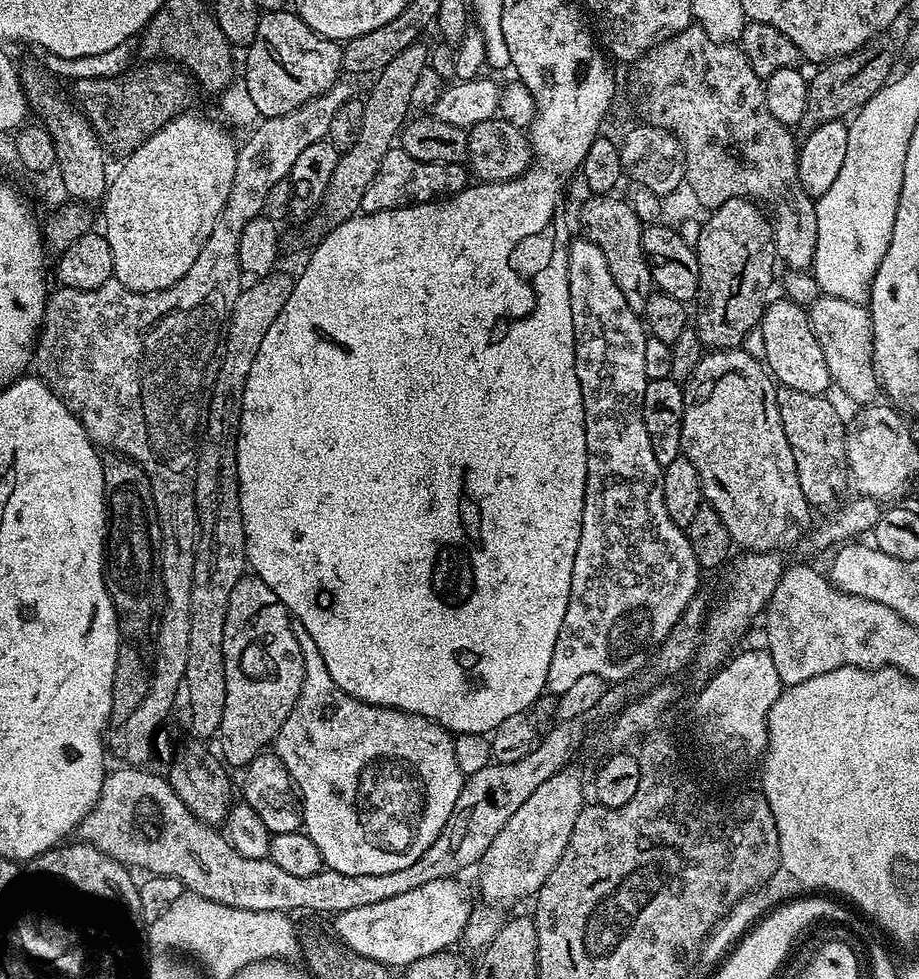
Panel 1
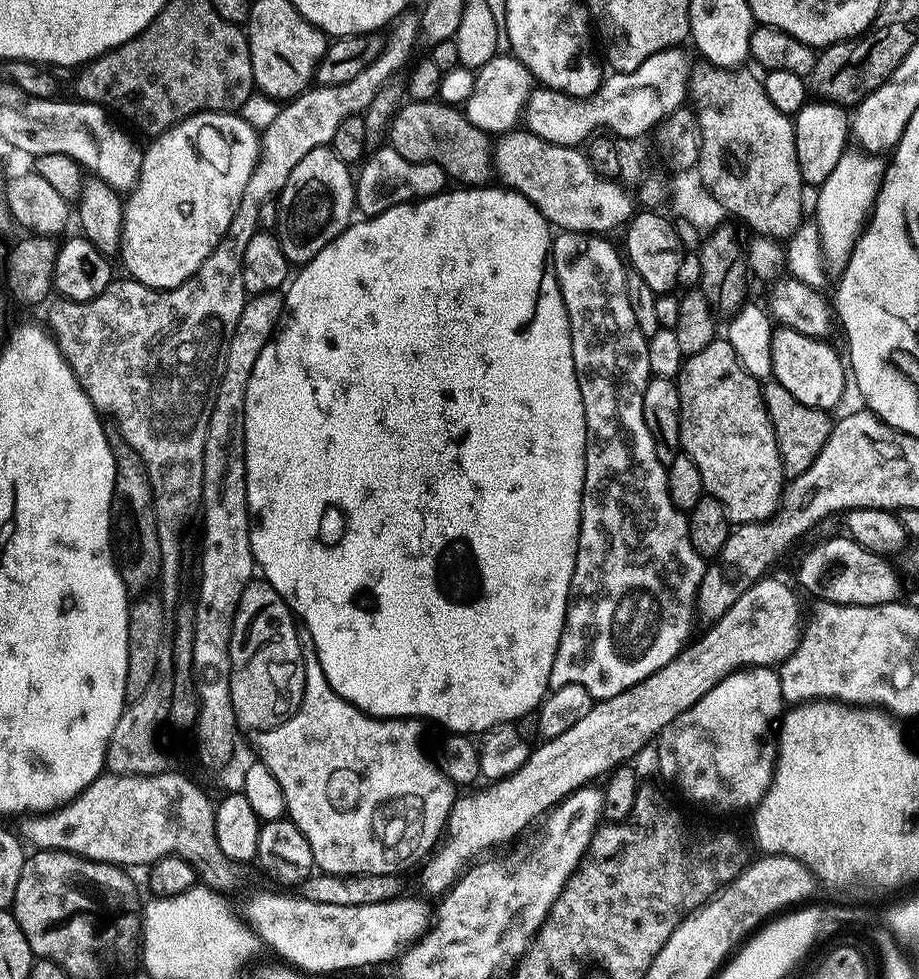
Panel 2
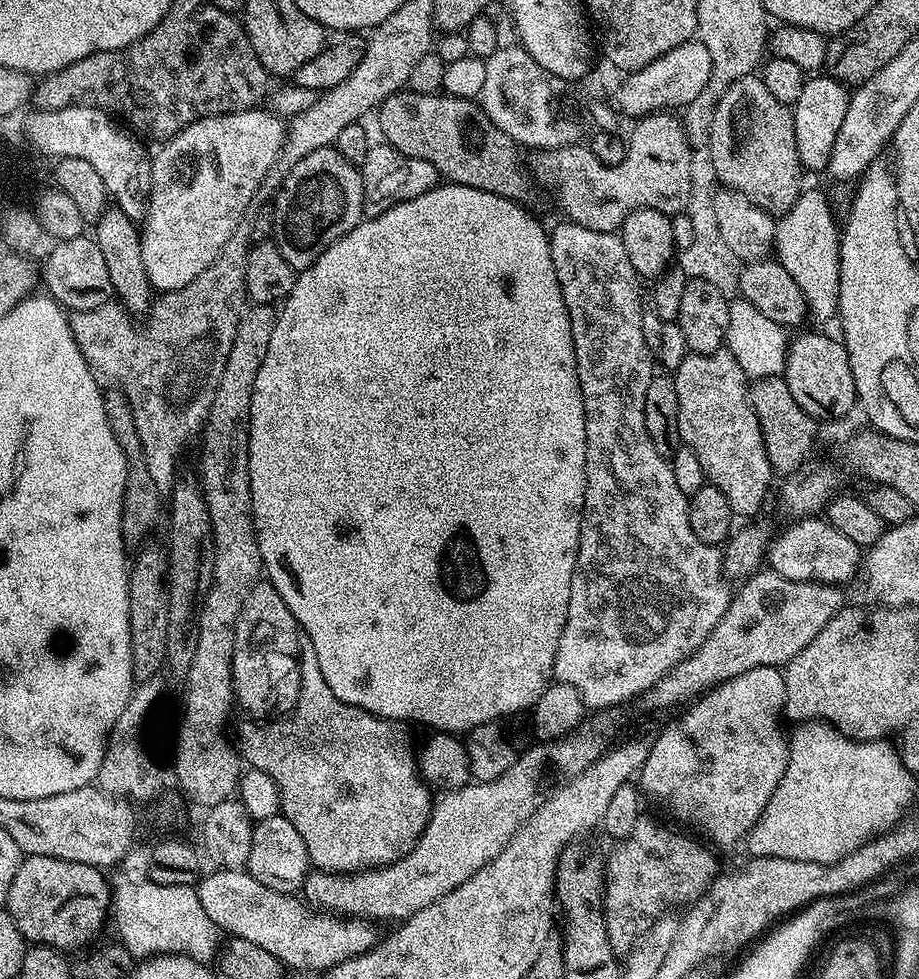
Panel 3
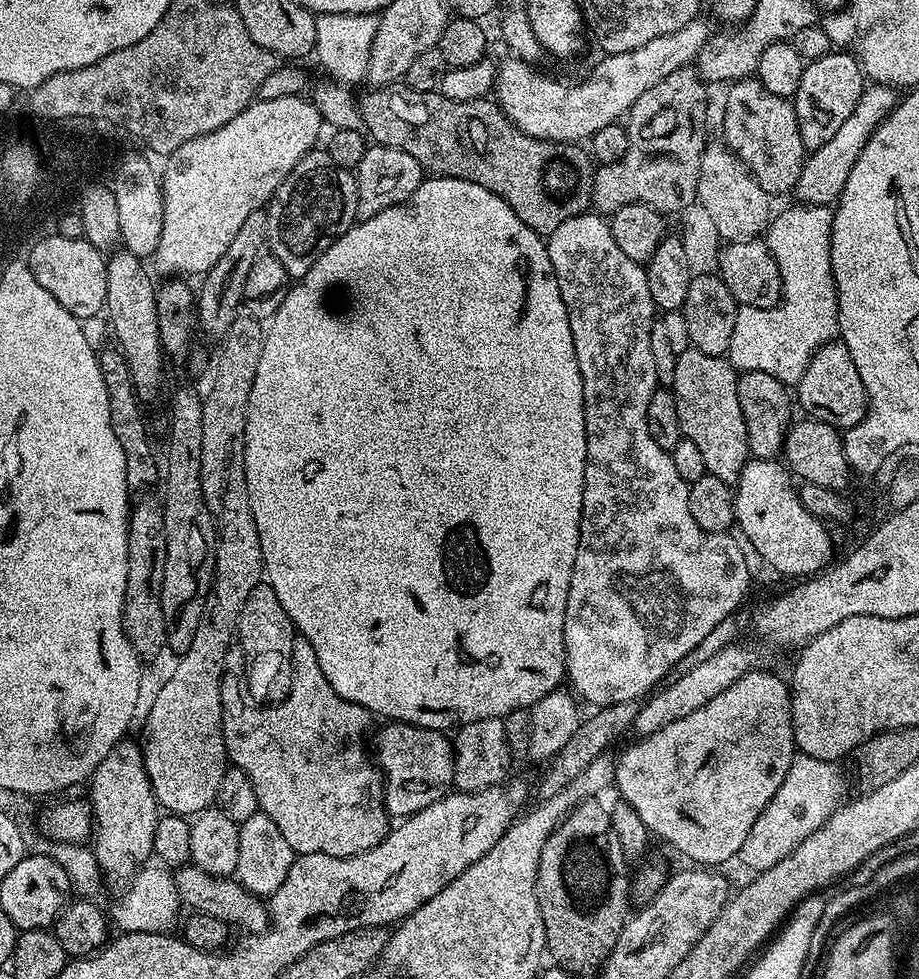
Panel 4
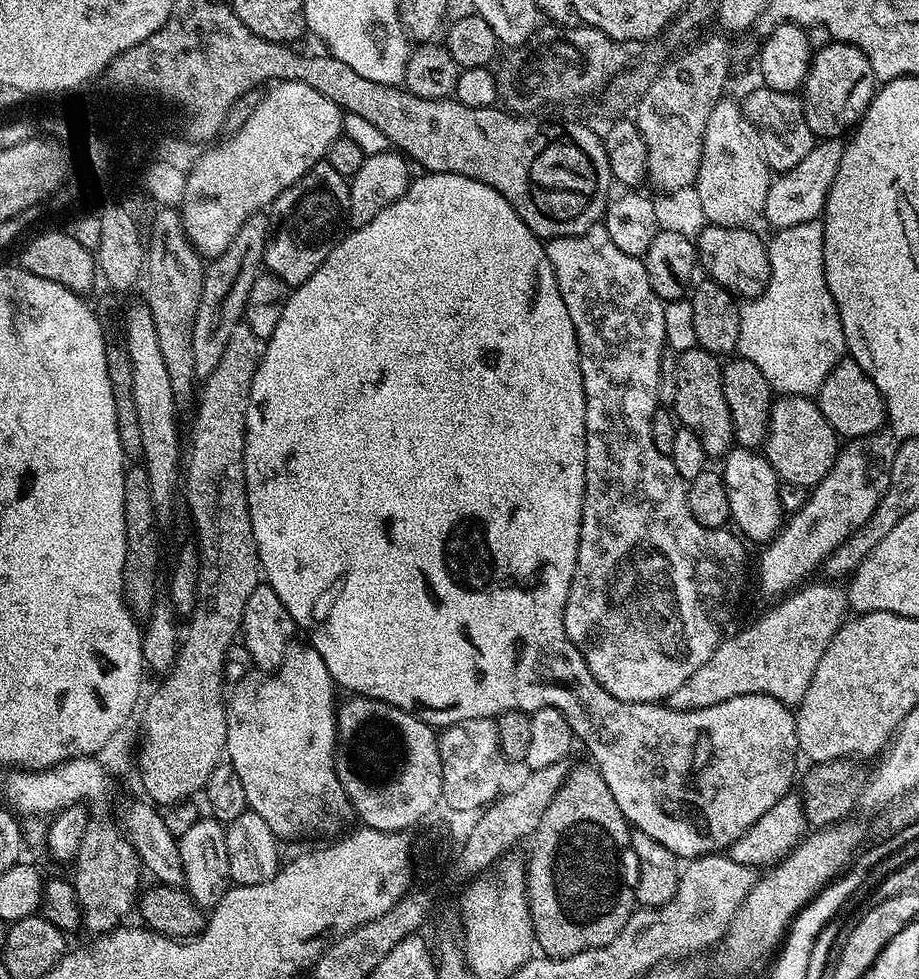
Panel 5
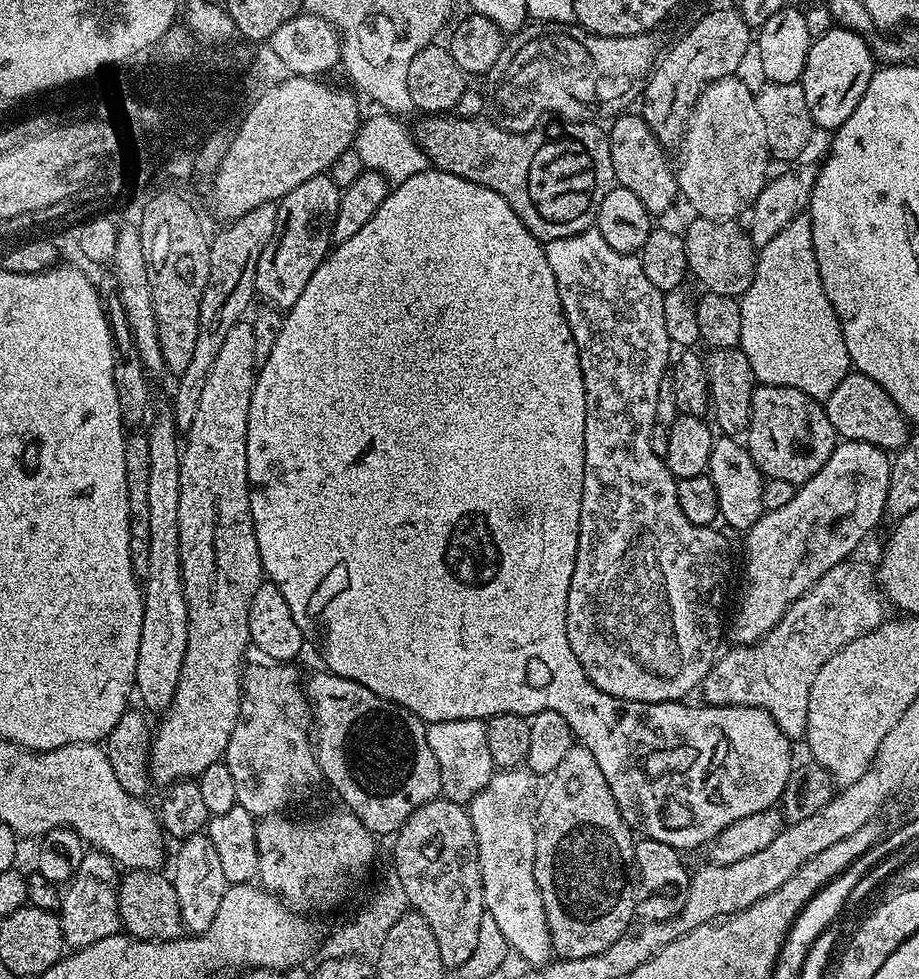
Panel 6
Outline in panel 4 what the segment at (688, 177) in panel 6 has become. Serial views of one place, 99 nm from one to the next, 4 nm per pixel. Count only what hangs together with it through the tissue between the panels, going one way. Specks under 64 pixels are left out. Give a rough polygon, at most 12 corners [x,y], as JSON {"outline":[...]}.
{"outline":[[720,142],[700,159],[696,200],[724,242],[757,239],[769,193]]}

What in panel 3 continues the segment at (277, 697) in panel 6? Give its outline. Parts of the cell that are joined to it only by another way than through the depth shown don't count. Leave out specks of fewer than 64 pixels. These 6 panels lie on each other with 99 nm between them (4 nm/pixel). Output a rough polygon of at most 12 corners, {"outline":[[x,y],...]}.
{"outline":[[301,634],[300,697],[242,725],[317,869],[392,864],[433,793],[405,725],[339,700]]}

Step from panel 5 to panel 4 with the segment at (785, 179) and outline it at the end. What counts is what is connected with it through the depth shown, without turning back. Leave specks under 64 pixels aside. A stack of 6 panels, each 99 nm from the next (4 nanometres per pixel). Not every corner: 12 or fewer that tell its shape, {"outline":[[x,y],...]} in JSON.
{"outline":[[869,85],[854,113],[805,159],[794,194],[835,203],[872,132],[896,107]]}

